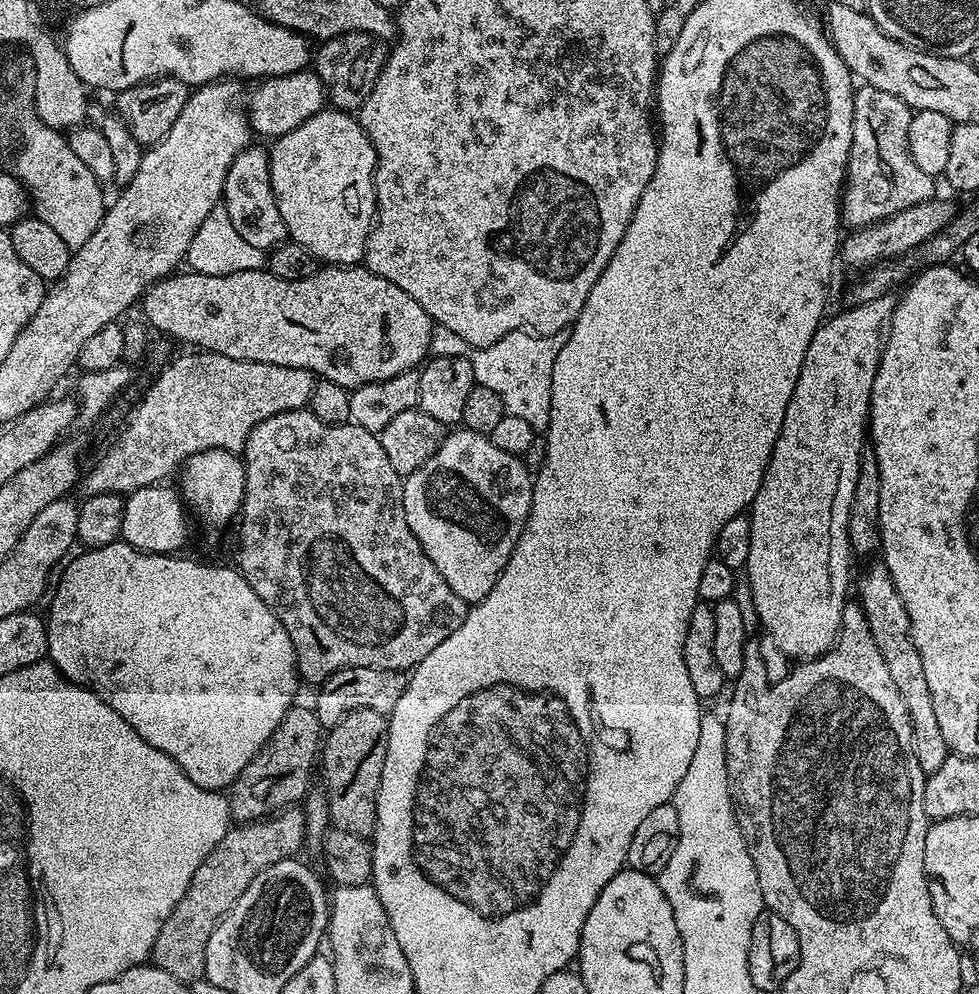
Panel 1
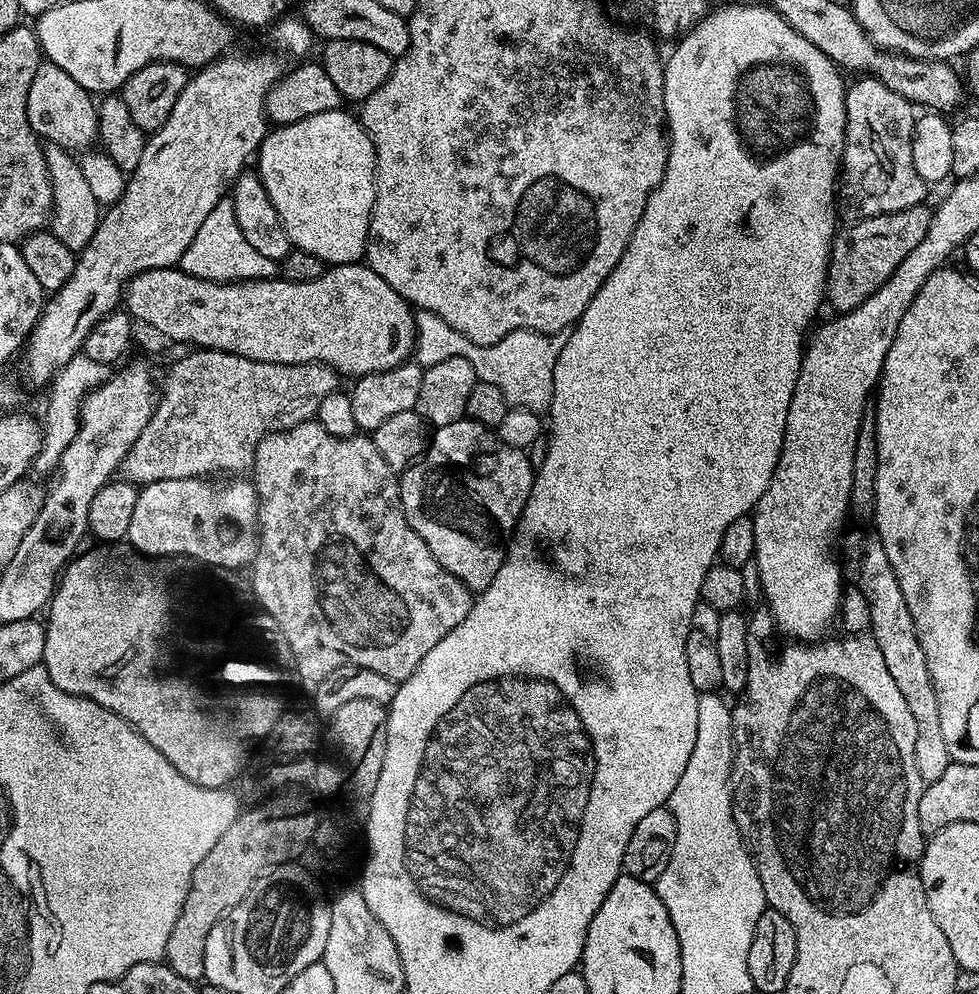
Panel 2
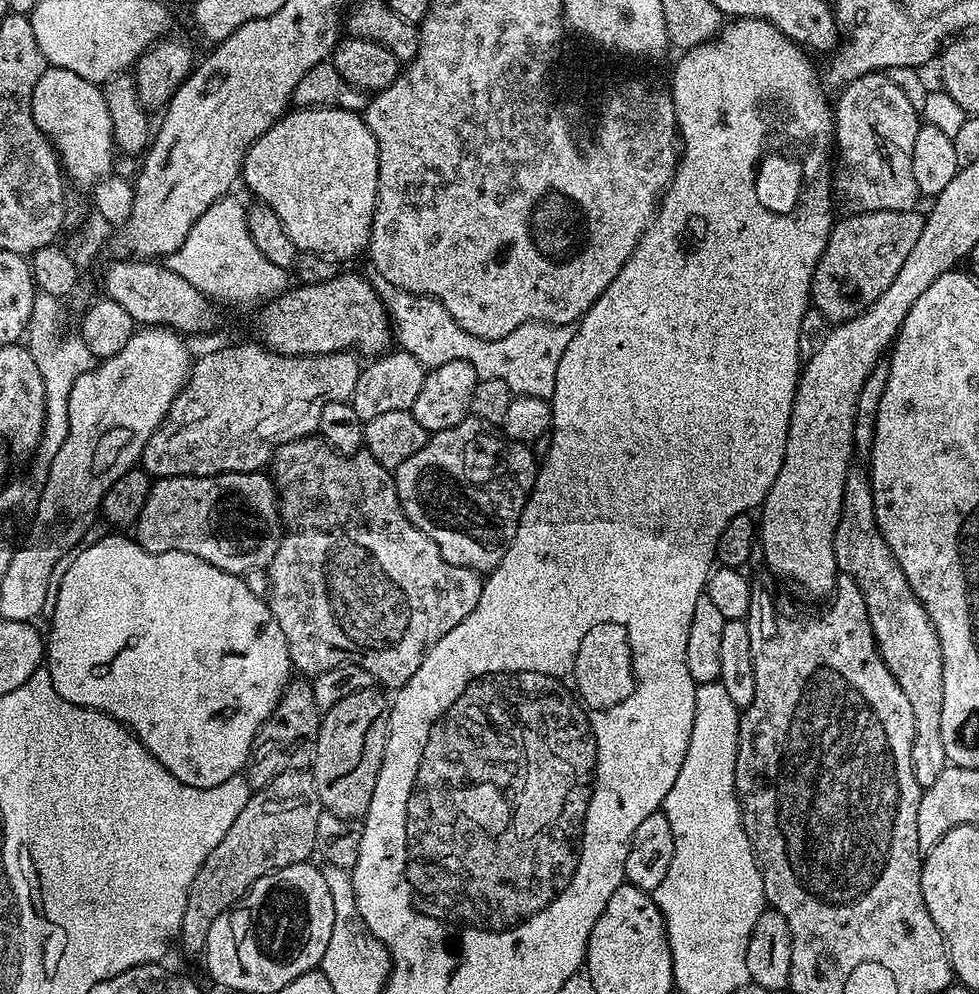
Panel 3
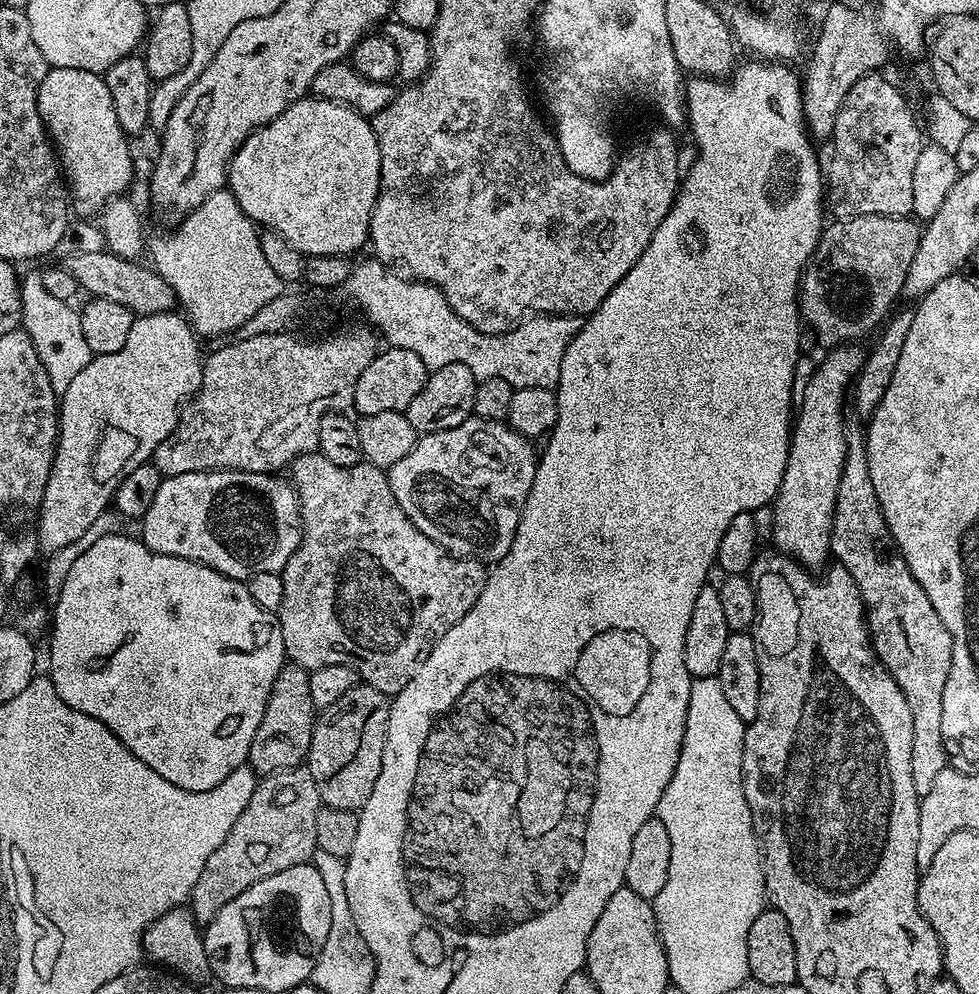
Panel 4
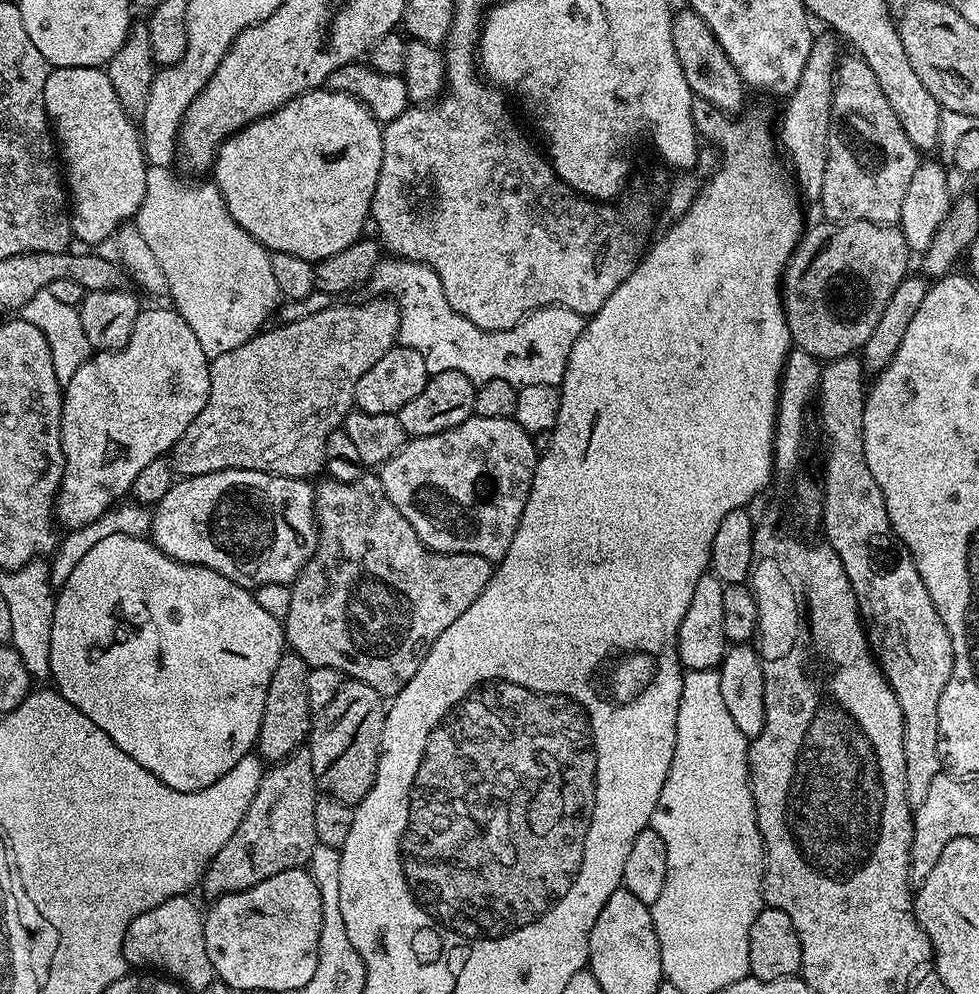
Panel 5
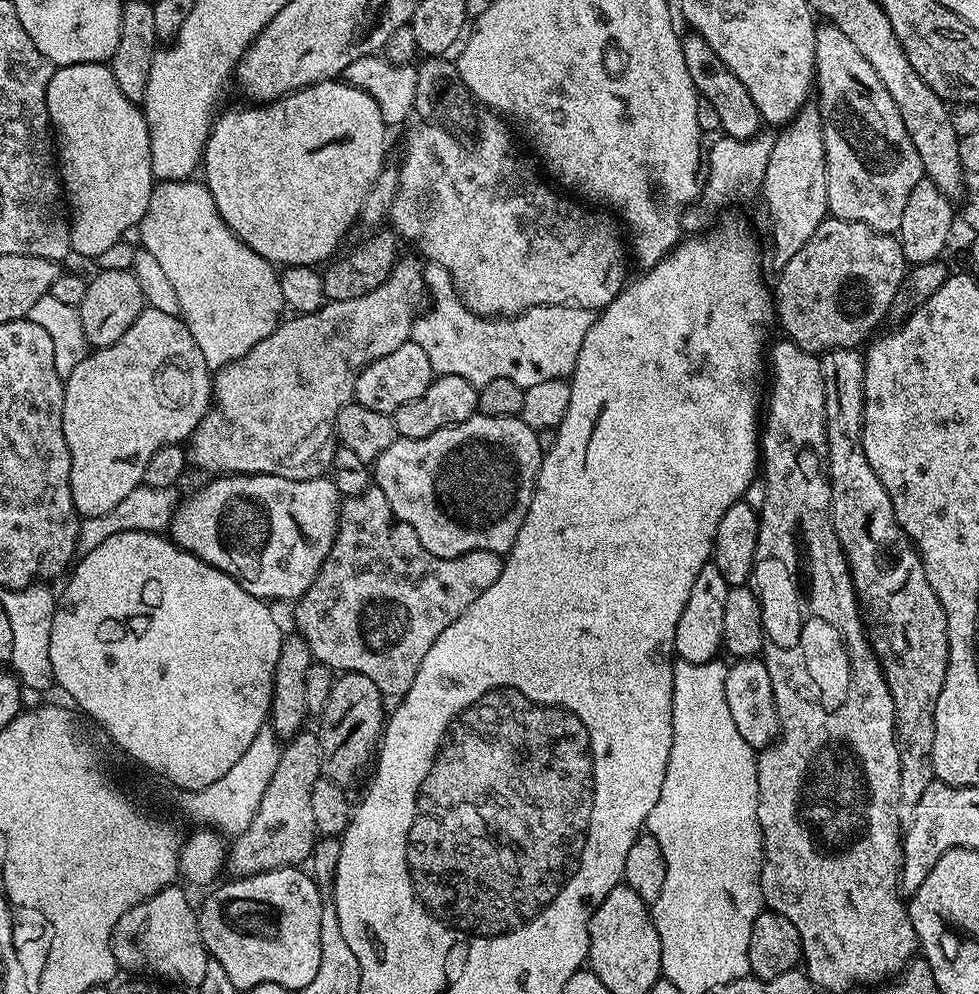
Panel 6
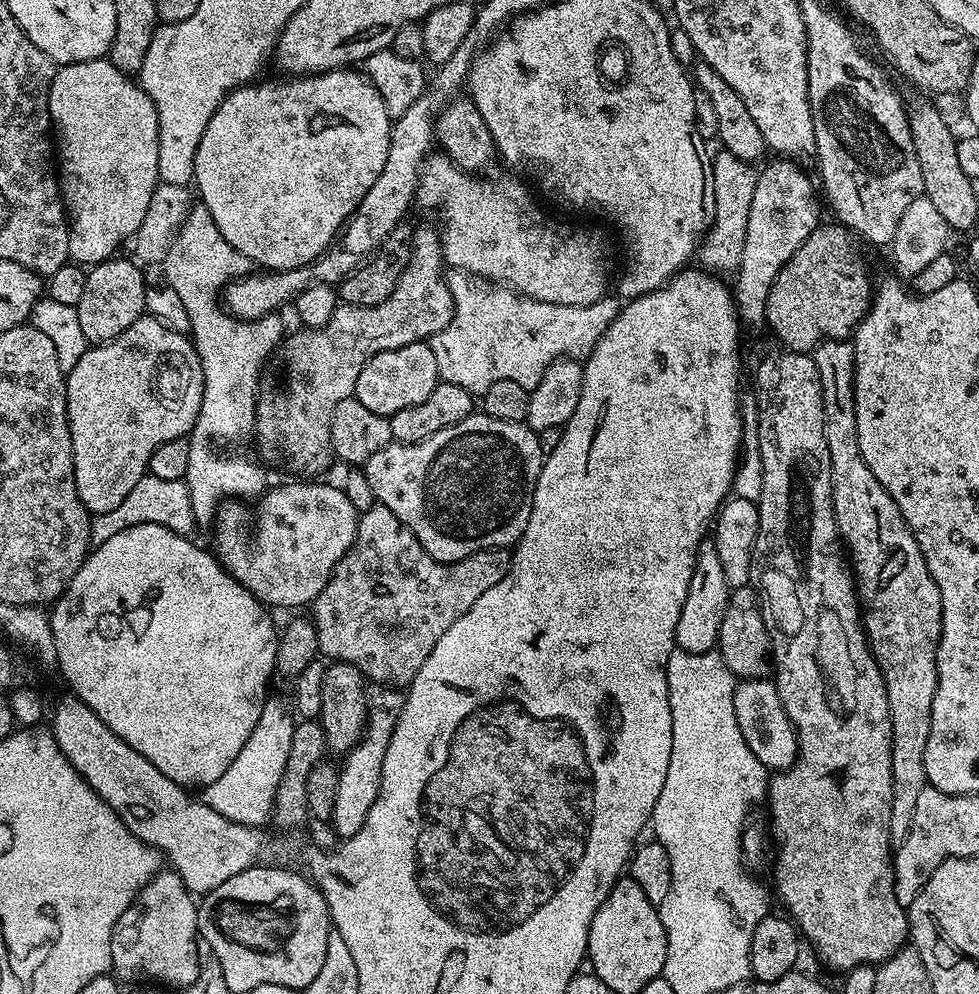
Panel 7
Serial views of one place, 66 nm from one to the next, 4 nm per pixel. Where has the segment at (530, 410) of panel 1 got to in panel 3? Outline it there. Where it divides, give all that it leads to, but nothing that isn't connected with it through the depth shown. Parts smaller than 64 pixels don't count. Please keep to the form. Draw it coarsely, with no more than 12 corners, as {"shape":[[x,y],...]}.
{"shape":[[382,279],[395,343],[425,370],[469,360],[477,377],[551,401],[576,324],[483,340],[433,296]]}

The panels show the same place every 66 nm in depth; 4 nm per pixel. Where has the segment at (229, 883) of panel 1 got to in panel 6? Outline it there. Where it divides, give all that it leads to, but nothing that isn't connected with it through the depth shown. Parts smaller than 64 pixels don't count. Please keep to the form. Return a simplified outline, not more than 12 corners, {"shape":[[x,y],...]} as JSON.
{"shape":[[283,745],[258,814],[226,852],[229,877],[300,866],[318,833],[322,746]]}

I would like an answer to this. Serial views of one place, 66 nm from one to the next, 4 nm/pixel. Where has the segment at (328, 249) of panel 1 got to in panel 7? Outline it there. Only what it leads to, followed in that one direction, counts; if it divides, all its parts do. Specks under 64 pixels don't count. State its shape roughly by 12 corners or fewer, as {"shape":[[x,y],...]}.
{"shape":[[356,70],[249,82],[194,188],[261,269],[311,265],[386,166]]}

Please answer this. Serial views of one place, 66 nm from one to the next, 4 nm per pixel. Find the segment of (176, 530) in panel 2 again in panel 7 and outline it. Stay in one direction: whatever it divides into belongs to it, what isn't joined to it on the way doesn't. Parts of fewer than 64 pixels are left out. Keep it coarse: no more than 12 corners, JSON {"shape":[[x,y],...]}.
{"shape":[[343,487],[216,509],[214,555],[251,596],[311,605],[356,540]]}

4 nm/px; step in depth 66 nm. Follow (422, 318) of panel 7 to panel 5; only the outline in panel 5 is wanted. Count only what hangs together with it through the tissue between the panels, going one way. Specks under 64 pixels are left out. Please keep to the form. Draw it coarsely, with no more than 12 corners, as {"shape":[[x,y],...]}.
{"shape":[[388,298],[211,357],[177,477],[312,478],[397,343]]}

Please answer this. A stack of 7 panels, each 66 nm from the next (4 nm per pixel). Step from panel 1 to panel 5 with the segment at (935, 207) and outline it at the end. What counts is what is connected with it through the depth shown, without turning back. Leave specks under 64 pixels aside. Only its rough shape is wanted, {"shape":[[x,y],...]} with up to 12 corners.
{"shape":[[899,227],[805,231],[782,281],[793,345],[859,353],[909,275]]}

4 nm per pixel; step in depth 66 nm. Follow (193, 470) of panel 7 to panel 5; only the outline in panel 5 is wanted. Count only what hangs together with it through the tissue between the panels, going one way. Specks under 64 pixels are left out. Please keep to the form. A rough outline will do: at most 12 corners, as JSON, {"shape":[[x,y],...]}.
{"shape":[[148,172],[134,225],[209,358],[282,297],[215,183]]}

